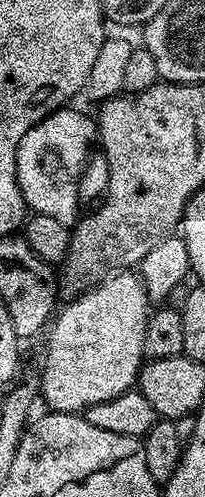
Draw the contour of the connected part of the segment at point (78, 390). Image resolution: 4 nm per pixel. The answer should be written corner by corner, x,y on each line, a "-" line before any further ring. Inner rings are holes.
114,272
64,306
65,303
47,330
49,347
45,350
45,367
39,377
39,394
49,405
46,407
58,414
75,414
134,389
145,358
143,336
151,313
151,303
140,277
133,272

